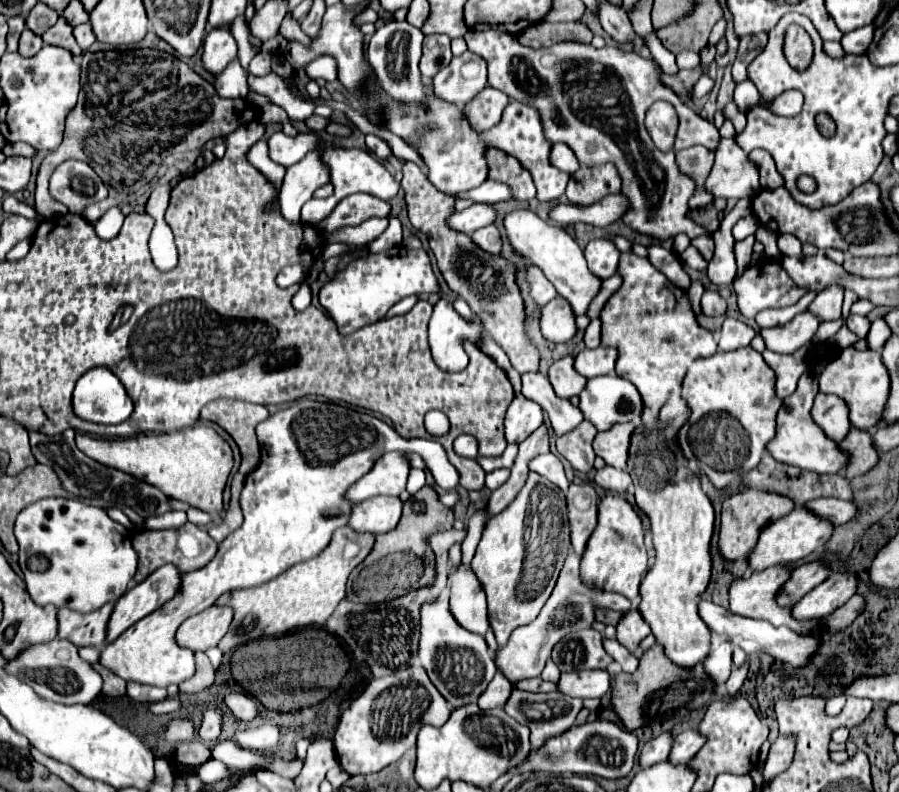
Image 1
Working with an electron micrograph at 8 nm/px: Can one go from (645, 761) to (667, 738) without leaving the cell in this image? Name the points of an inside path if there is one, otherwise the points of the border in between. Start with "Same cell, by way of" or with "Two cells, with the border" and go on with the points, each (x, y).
Same cell, by way of (658, 752)

